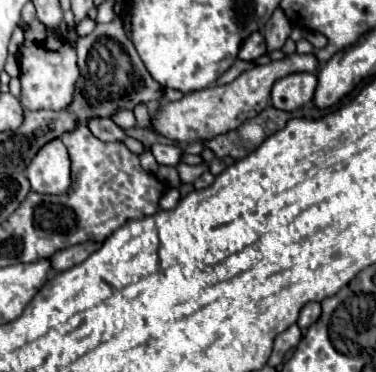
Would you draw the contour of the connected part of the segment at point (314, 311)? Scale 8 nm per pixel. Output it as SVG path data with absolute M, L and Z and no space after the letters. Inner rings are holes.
M308 302L304 306L304 310L300 312L300 318L298 318L300 330L306 330L312 322L316 322L316 318L320 318L320 304L318 302Z

